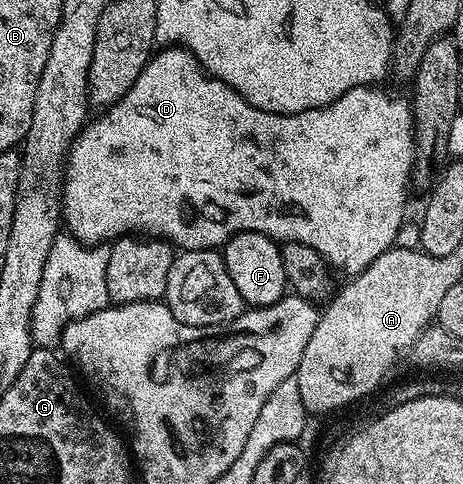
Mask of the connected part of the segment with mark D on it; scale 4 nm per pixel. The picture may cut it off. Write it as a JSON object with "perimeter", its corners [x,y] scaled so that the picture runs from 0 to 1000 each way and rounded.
{"perimeter":[[[352,95],[324,116],[302,159],[294,159],[294,176],[285,176],[285,184],[276,184],[276,192],[268,192],[259,209],[227,223],[214,236],[220,238],[214,246],[197,244],[160,285],[160,298],[143,322],[143,357],[130,397],[140,475],[168,500],[188,506],[229,506],[283,481],[305,481],[315,490],[354,494],[393,519],[451,519],[458,506],[486,504],[490,492],[512,477],[559,477],[594,498],[665,506],[683,514],[683,523],[691,523],[724,562],[741,560],[747,572],[773,570],[803,539],[862,500],[860,475],[868,469],[877,401],[886,395],[886,360],[894,353],[894,329],[898,331],[898,256],[888,207],[879,198],[875,205],[868,196],[849,196],[842,188],[823,188],[825,184],[816,176],[752,184],[752,192],[743,192],[704,221],[665,225],[637,238],[598,238],[594,229],[572,229],[544,217],[533,205],[518,200],[510,184],[458,155],[447,155],[428,132],[428,120],[400,97]]]}

